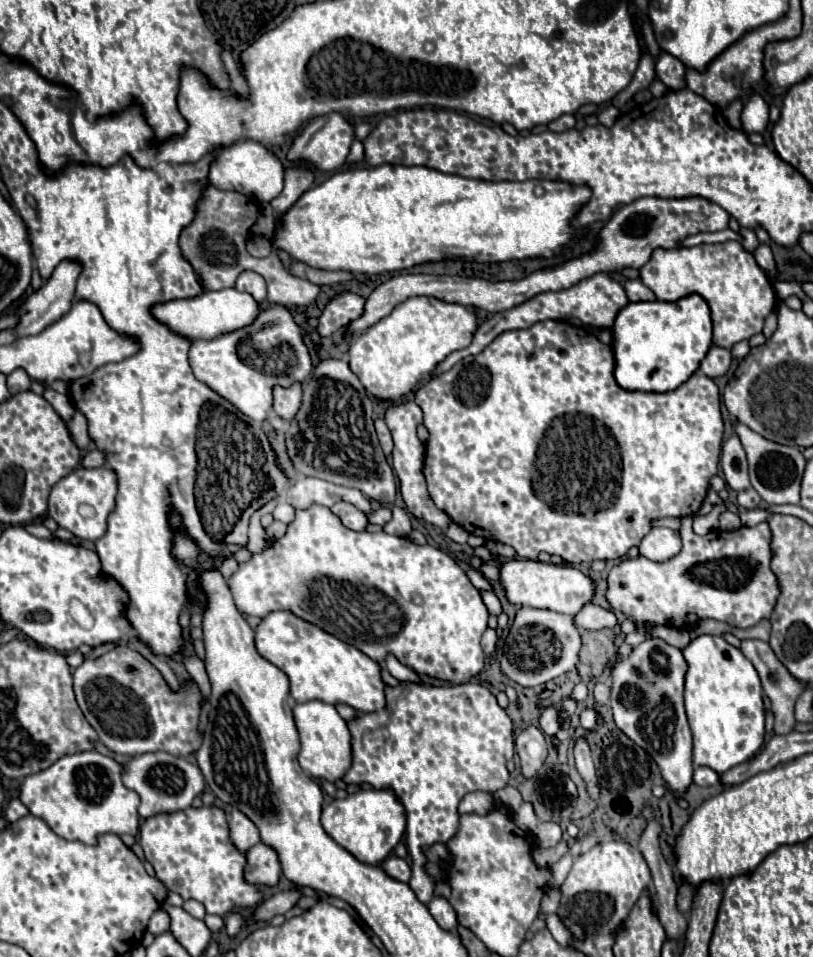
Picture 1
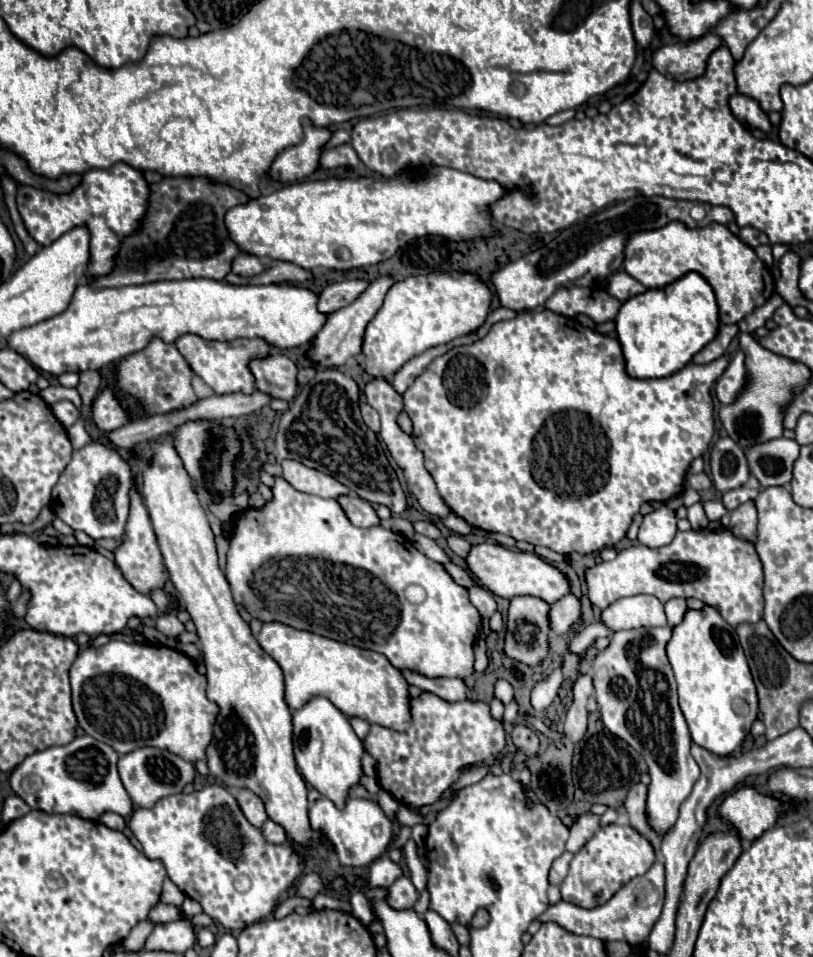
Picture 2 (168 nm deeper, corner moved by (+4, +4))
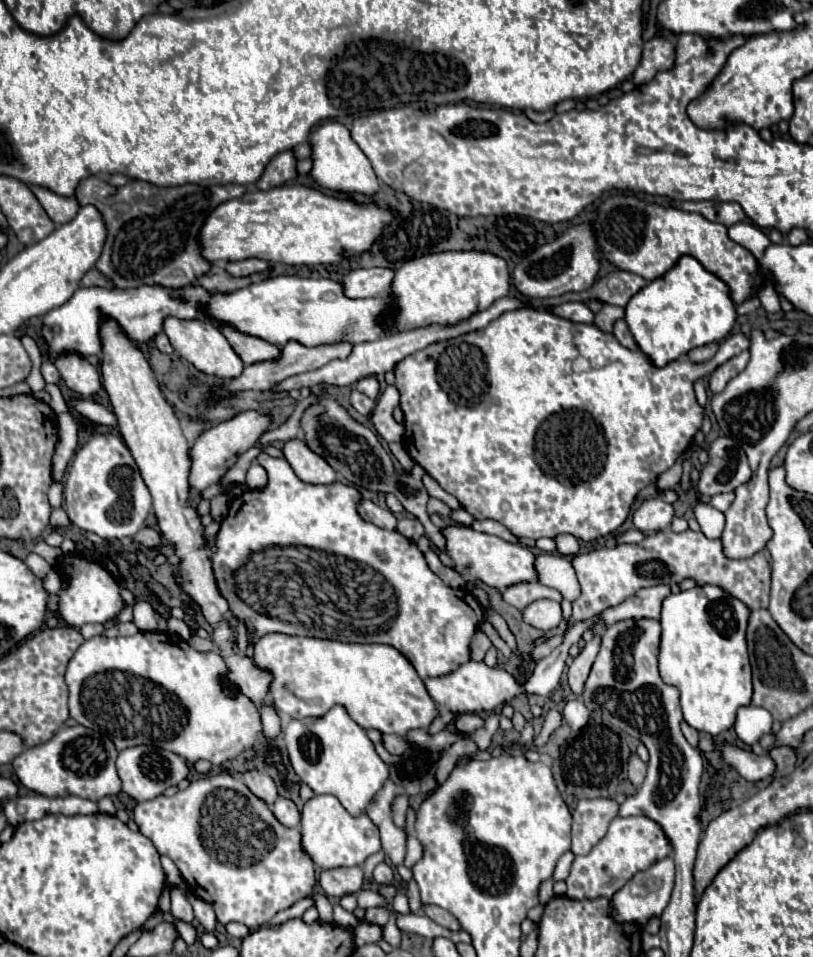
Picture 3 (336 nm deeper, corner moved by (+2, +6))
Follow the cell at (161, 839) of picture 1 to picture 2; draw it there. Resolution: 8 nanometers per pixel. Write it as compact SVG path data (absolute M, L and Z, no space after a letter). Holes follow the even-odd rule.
M208 784L190 794L174 794L156 802L154 808L136 808L128 820L128 828L142 844L148 858L160 858L170 880L192 900L202 904L204 914L220 922L226 932L242 932L246 926L270 916L284 892L300 878L306 860L292 842L268 844L262 828L248 824L240 812L236 798L220 784Z

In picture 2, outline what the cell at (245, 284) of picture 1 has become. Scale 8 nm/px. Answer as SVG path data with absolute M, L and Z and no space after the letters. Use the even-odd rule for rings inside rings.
M240 254L236 260L232 260L232 272L238 276L256 276L264 270L260 258L250 256L250 254Z

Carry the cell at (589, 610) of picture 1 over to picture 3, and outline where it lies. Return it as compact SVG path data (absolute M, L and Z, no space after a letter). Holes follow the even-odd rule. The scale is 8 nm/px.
M538 600L538 602L532 602L522 612L522 616L524 616L524 622L528 622L530 626L548 632L548 630L554 630L560 626L562 608L554 600Z

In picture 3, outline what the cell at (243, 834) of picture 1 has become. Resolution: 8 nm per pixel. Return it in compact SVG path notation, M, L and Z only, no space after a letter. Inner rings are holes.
M252 770L252 772L246 772L242 776L244 784L250 788L250 792L254 796L258 796L262 802L266 802L266 806L272 806L278 798L278 786L276 782L264 772L264 770Z

